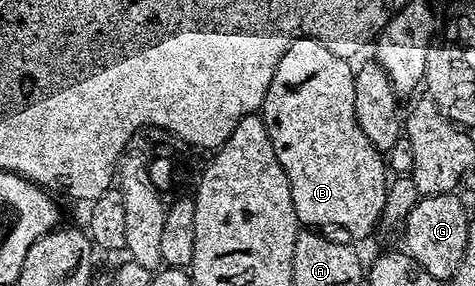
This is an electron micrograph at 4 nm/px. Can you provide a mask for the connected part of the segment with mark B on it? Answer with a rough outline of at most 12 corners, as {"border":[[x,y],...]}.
{"border":[[313,38],[278,60],[262,117],[296,219],[380,226],[385,155],[354,66]]}

